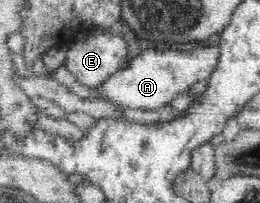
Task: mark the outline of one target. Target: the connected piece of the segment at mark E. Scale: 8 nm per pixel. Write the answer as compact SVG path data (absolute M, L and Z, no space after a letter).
M105 31L93 36L87 33L66 47L65 68L79 84L89 89L97 90L107 78L125 67L128 43L117 34Z

